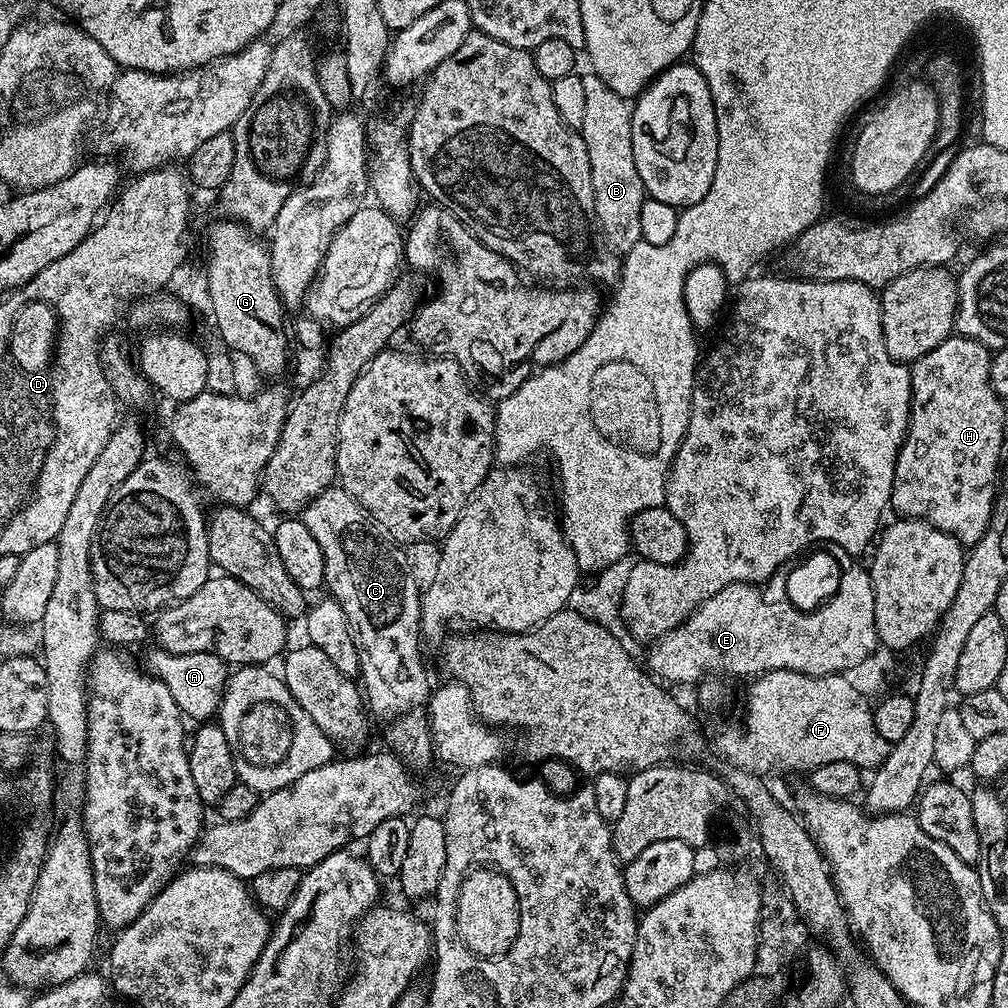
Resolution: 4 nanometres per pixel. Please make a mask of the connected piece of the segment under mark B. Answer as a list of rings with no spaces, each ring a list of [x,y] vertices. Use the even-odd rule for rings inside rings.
[[[595,74],[582,75],[582,87],[586,111],[578,131],[586,142],[586,154],[590,154],[596,222],[603,239],[617,253],[623,254],[629,252],[645,235],[646,193],[642,178],[638,178],[638,166],[634,166],[632,104],[629,97],[614,94],[614,90],[610,90],[610,86],[606,86],[606,82],[602,82],[602,78]]]

